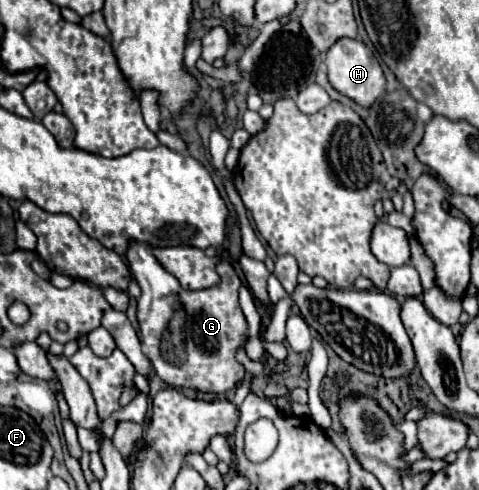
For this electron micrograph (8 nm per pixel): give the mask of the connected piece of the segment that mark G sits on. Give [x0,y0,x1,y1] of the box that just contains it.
[126,239,246,393]

